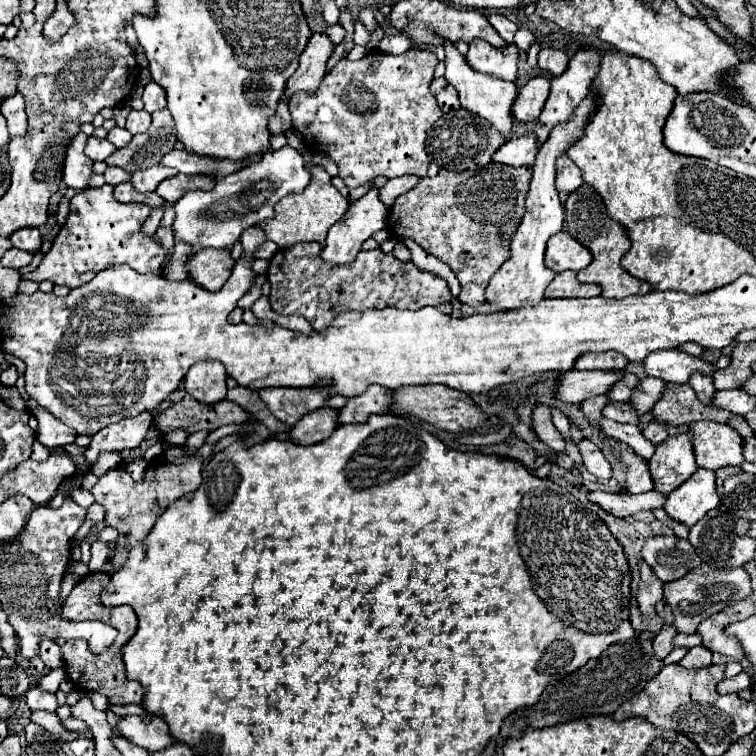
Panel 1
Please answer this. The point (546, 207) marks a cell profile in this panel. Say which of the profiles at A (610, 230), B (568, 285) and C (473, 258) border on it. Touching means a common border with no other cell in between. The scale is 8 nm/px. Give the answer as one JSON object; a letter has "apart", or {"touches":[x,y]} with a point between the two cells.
{"A":{"touches":[563,217]},"B":{"touches":[548,285]},"C":{"touches":[514,233]}}

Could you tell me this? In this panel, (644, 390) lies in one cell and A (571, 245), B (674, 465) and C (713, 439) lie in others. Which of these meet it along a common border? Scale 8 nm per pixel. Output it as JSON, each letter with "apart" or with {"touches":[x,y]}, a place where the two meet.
{"A":"apart","B":"apart","C":"apart"}

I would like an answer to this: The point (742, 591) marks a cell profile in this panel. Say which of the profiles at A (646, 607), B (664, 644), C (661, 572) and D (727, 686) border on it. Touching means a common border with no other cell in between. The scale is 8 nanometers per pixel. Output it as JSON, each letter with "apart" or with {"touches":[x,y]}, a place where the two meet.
{"A":{"touches":[663,591]},"B":{"touches":[674,626]},"C":{"touches":[684,575]},"D":"apart"}

